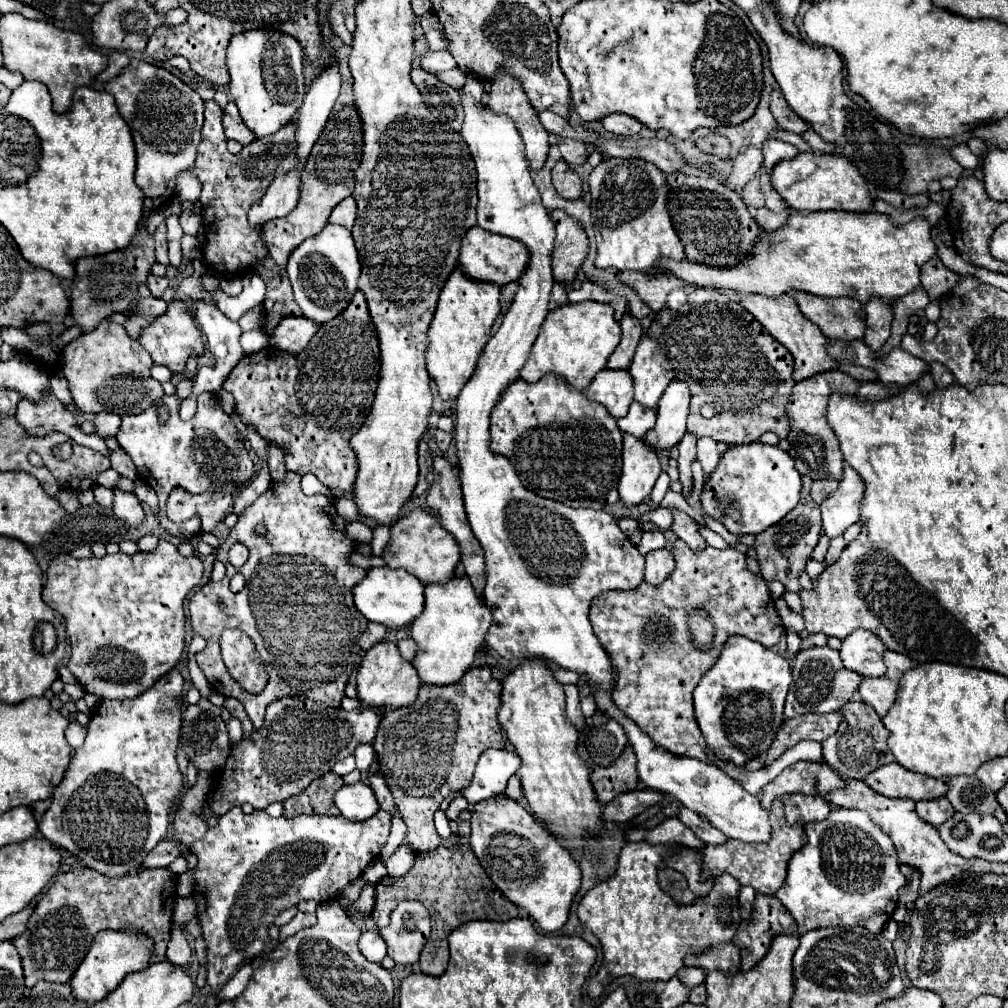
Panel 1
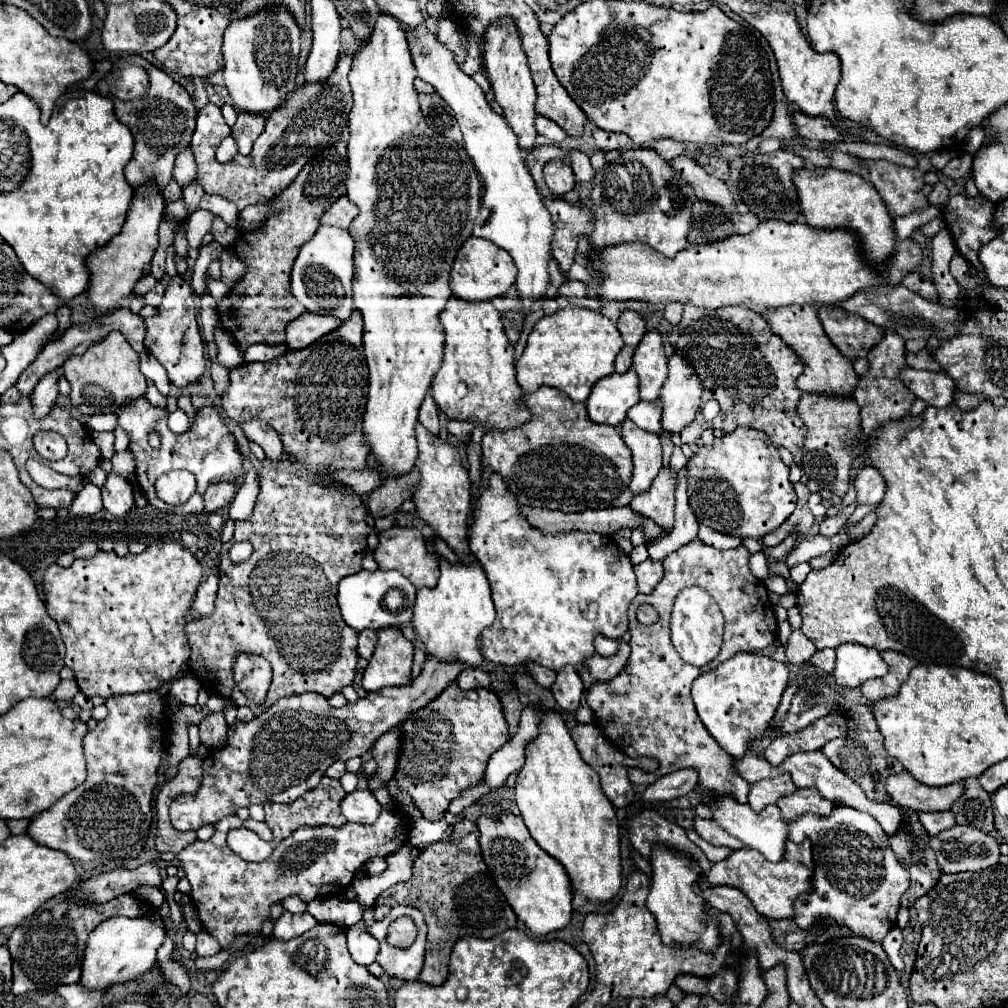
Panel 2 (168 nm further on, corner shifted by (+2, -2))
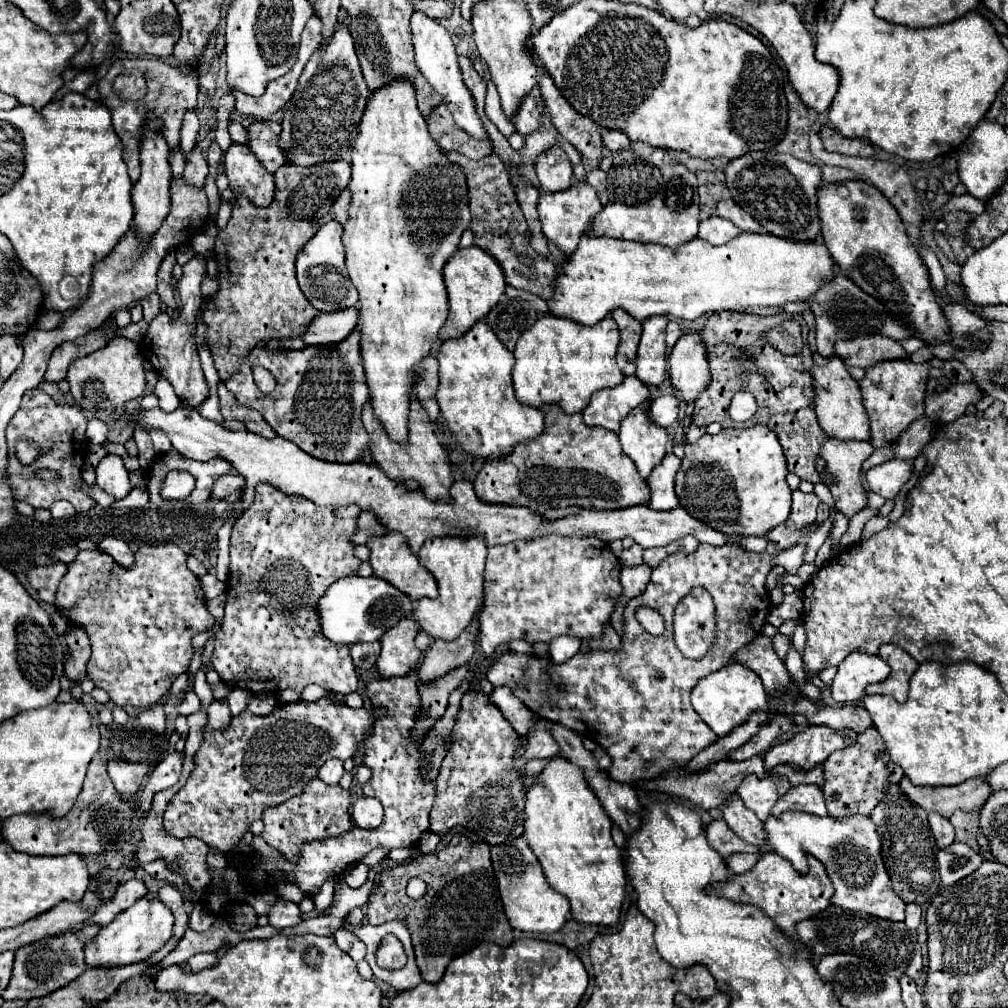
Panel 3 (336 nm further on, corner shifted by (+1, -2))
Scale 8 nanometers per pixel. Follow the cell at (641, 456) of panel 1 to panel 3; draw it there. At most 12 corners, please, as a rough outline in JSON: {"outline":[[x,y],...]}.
{"outline":[[651,398],[619,430],[641,478],[663,460],[667,430],[651,422]]}

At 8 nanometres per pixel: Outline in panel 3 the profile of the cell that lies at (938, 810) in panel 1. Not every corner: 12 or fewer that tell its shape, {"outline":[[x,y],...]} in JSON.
{"outline":[[929,812],[931,832],[939,848],[955,840],[951,822]]}

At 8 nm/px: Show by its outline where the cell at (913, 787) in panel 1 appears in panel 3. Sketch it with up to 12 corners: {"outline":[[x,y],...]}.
{"outline":[[985,778],[939,788],[899,786],[915,804],[951,818],[981,810],[993,792]]}

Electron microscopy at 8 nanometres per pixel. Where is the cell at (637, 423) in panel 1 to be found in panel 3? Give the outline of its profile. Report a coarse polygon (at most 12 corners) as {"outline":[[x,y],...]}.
{"outline":[[659,396],[649,408],[655,424],[669,428],[679,418],[681,400]]}

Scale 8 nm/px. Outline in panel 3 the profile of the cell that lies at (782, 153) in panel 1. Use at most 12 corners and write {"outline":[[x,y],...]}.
{"outline":[[751,152],[725,186],[765,232],[821,236],[819,166]]}

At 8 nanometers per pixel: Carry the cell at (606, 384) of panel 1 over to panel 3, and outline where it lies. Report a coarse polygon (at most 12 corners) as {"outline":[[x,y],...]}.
{"outline":[[637,376],[599,390],[583,422],[617,432],[623,418],[647,398]]}

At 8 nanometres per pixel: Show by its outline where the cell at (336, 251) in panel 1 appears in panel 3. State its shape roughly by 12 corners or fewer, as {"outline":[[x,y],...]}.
{"outline":[[331,220],[297,254],[299,286],[321,312],[357,304],[343,226]]}

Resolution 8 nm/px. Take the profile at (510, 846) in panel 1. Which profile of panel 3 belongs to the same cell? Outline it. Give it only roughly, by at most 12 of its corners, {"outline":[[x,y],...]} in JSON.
{"outline":[[525,838],[491,846],[511,928],[551,934],[569,900]]}

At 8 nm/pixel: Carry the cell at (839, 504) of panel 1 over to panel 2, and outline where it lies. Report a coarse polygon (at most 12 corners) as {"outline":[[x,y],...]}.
{"outline":[[856,466],[858,504],[878,504],[884,478],[872,466]]}

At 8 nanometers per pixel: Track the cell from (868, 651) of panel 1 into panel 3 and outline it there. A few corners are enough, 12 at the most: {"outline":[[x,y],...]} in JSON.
{"outline":[[853,652],[837,666],[831,696],[855,704],[889,676],[879,656]]}

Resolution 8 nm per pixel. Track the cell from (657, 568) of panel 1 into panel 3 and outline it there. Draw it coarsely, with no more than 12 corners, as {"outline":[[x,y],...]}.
{"outline":[[641,564],[619,574],[627,604],[639,596],[651,578],[651,568]]}

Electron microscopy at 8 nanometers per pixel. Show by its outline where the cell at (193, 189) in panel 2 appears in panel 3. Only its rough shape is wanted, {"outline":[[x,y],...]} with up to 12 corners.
{"outline":[[201,148],[187,154],[185,180],[203,186],[207,162]]}

